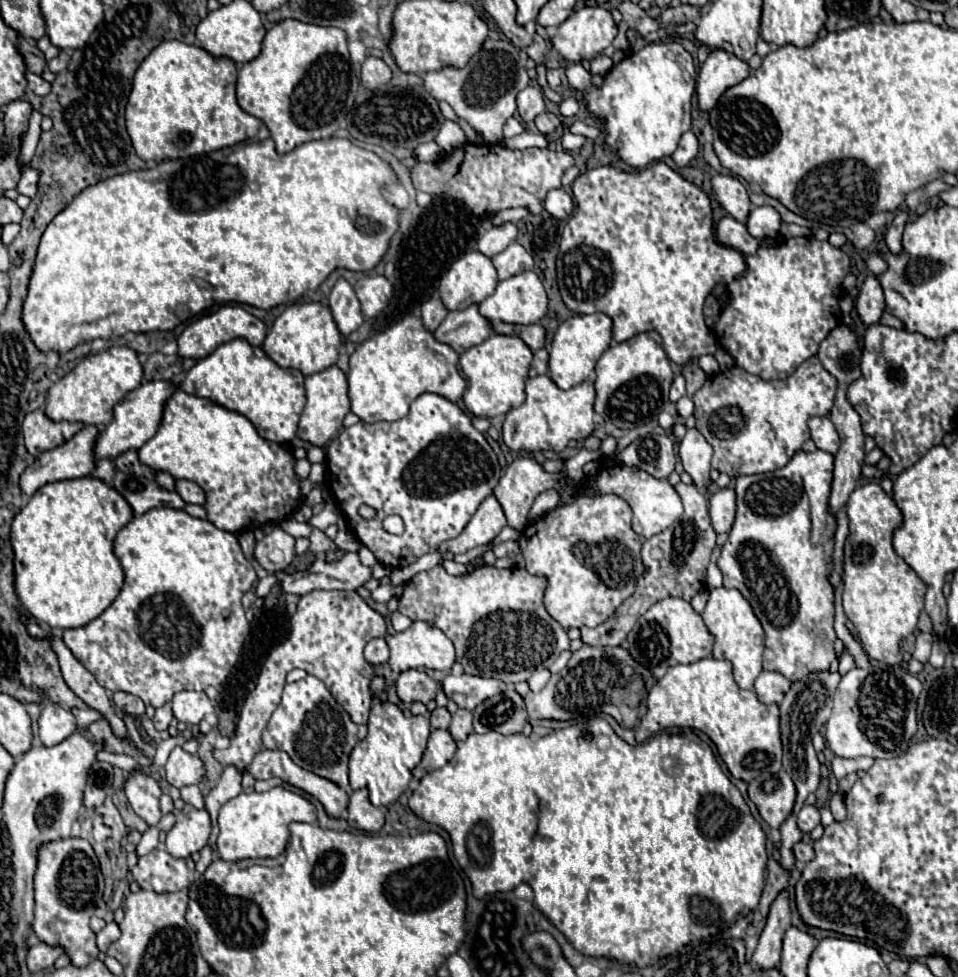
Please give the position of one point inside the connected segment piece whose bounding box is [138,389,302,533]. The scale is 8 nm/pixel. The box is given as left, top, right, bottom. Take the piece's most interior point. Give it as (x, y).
(242, 474)

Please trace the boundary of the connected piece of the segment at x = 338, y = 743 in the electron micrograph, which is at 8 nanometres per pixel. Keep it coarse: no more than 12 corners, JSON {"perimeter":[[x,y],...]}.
{"perimeter":[[288,683],[262,741],[348,789],[366,737],[324,683]]}

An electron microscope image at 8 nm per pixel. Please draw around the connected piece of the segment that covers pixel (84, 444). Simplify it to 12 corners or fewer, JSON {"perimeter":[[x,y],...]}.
{"perimeter":[[86,425],[62,447],[42,453],[20,477],[34,495],[46,483],[86,477],[96,467]]}

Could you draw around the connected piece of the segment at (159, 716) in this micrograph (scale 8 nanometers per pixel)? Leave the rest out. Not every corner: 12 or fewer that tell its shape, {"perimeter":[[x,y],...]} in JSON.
{"perimeter":[[170,703],[156,709],[152,721],[158,731],[168,729],[172,721]]}

